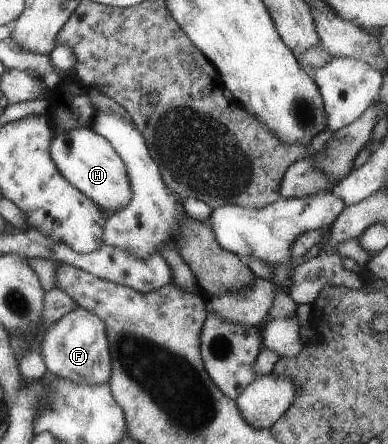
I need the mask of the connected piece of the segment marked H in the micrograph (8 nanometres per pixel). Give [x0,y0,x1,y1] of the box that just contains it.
[48,127,131,214]

